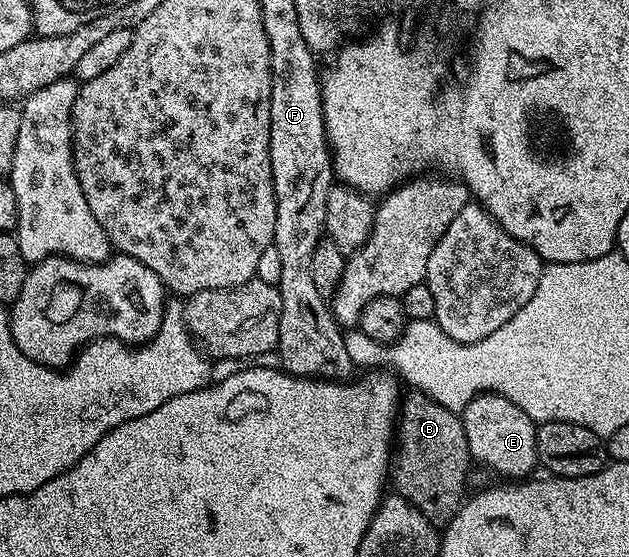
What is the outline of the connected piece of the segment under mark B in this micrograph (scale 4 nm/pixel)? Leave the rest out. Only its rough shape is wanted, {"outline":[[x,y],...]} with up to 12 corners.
{"outline":[[401,402],[392,489],[444,527],[472,466],[459,414]]}

